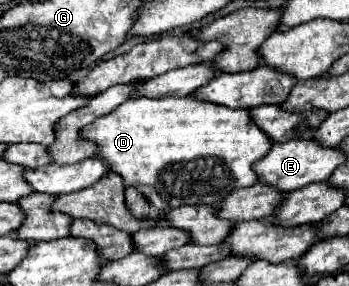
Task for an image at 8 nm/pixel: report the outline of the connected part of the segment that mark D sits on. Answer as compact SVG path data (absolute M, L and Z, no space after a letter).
M193 94L175 98L131 98L131 102L123 102L115 112L99 118L99 122L85 126L83 136L99 144L97 156L111 162L111 170L123 176L125 186L137 186L157 210L171 210L185 204L221 204L233 190L253 186L259 180L253 164L265 158L273 146L273 140L255 126L249 108L233 110L203 102Z

